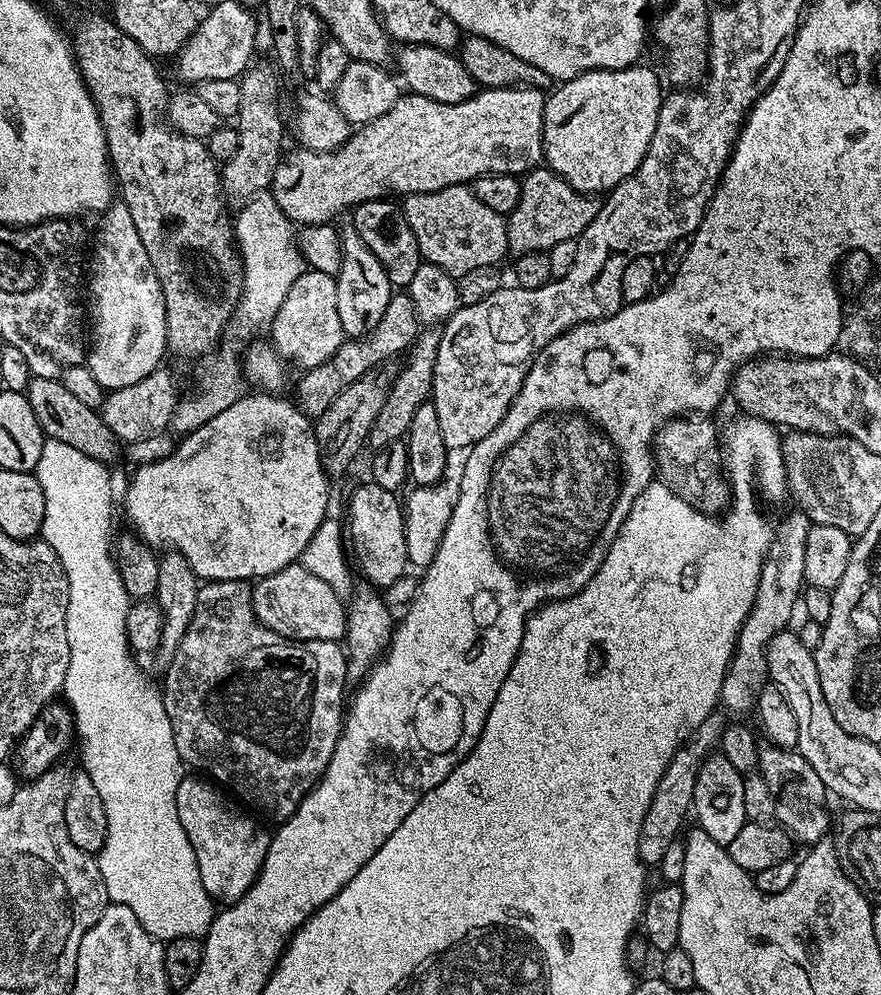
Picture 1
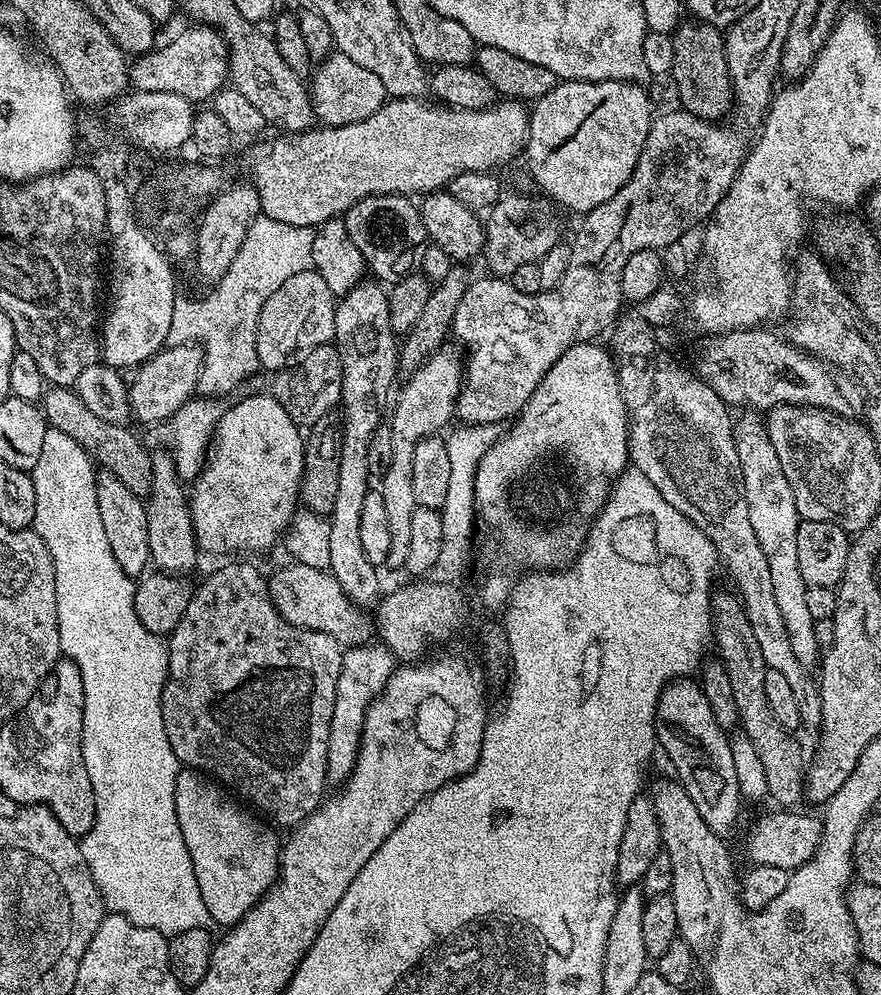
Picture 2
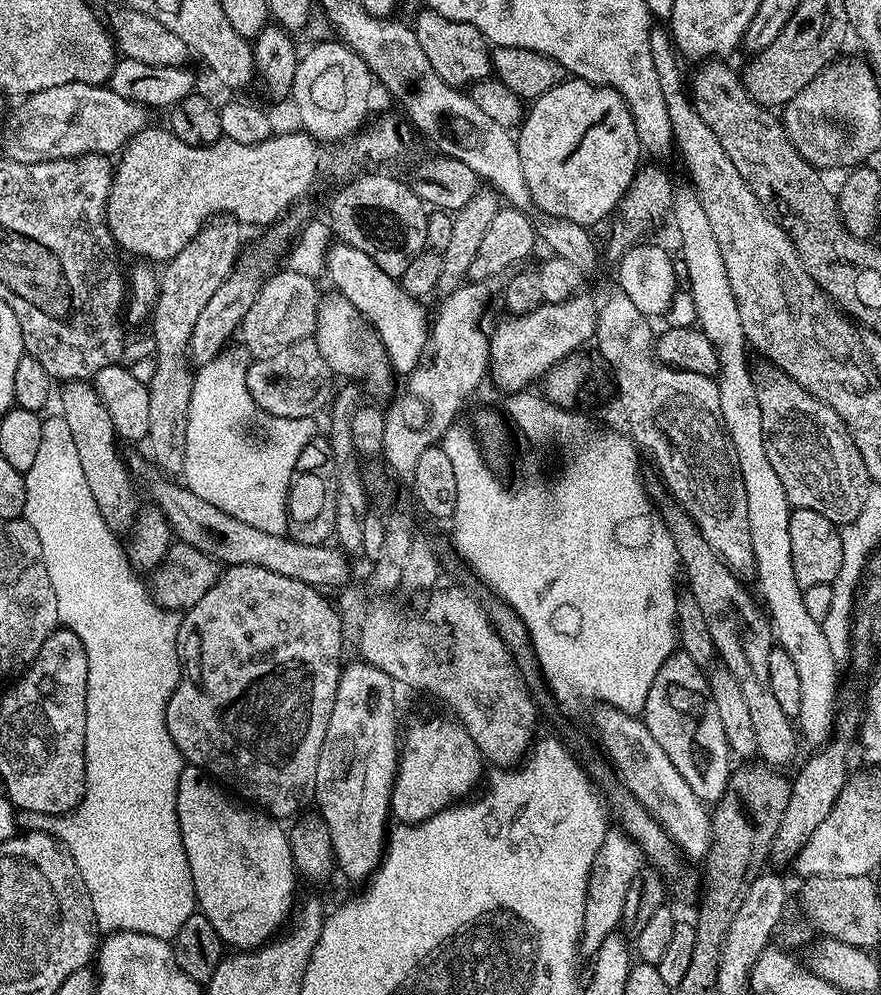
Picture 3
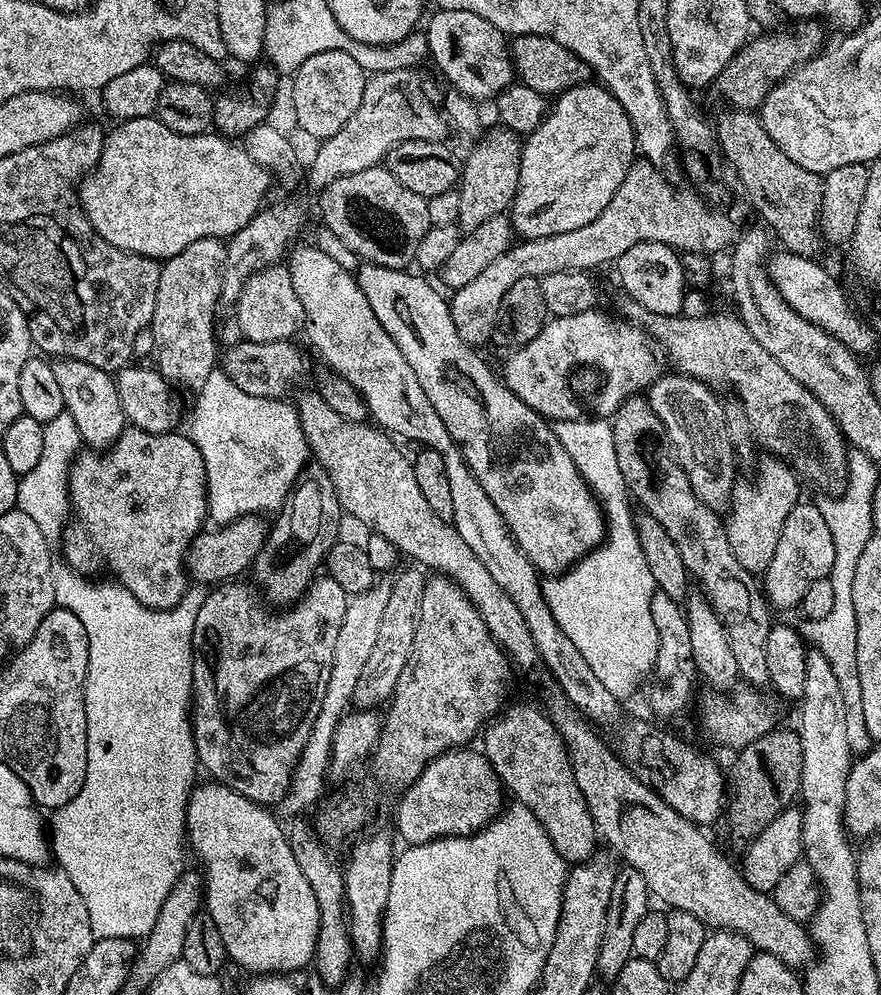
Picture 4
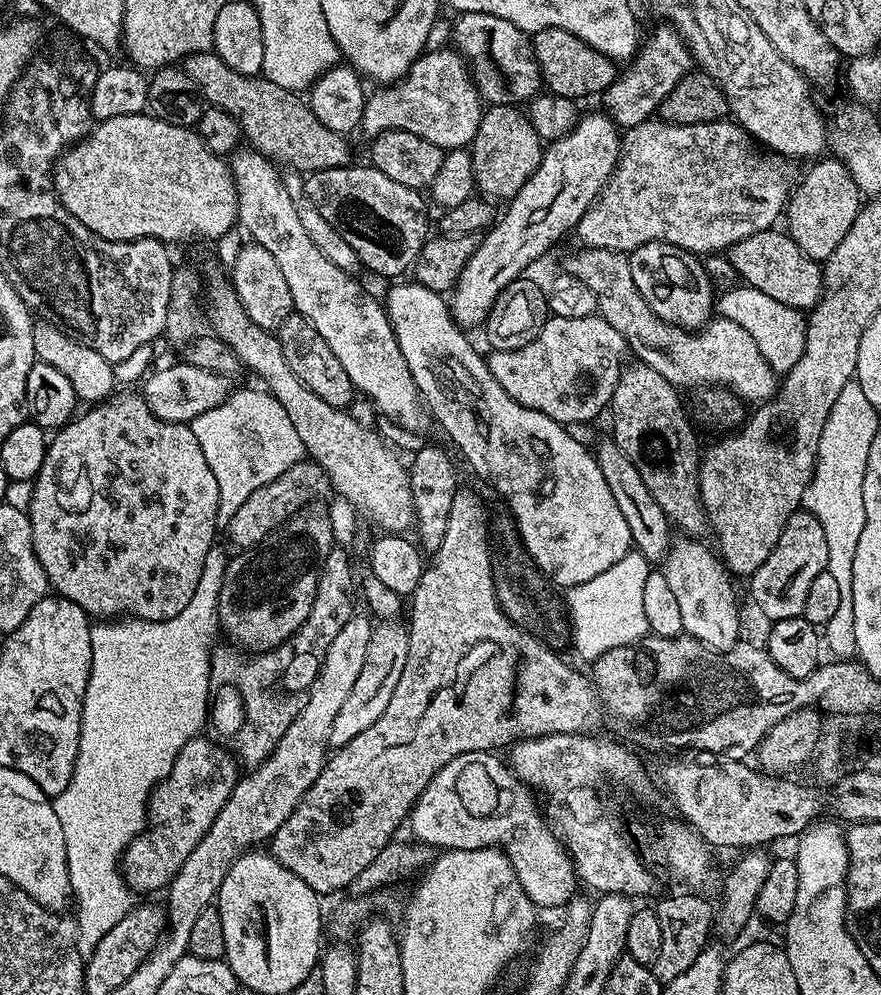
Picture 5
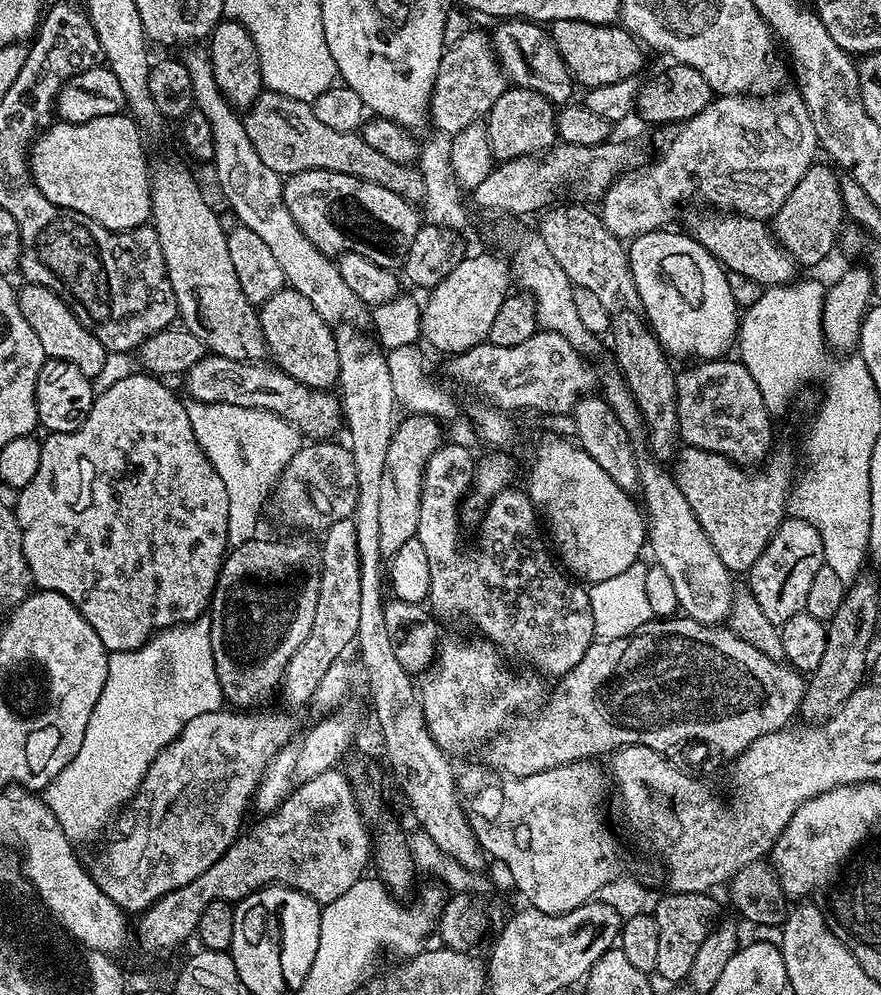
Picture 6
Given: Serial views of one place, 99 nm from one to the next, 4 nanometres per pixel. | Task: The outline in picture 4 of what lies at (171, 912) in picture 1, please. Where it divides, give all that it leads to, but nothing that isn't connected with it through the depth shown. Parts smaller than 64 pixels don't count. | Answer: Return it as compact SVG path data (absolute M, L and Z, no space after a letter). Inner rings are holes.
M64 411L51 422L44 425L42 434L42 455L30 470L30 474L19 477L16 508L30 514L42 534L50 541L61 539L62 533L70 519L70 501L68 499L68 469L74 457L81 451L82 441L74 418ZM56 566L52 569L54 594L59 607L70 610L70 614L78 617L78 622L86 626L88 635L88 673L84 683L84 709L86 710L86 782L82 782L82 790L66 802L66 806L55 809L50 820L50 852L55 863L74 882L74 890L82 894L82 902L86 902L86 914L90 914L90 930L96 940L102 938L126 938L136 942L148 936L158 922L162 904L170 894L174 882L178 882L180 873L185 871L184 848L186 844L187 804L194 785L197 783L198 761L196 747L192 737L192 639L194 638L194 620L198 618L198 610L206 595L200 586L189 587L188 592L173 608L158 610L147 608L130 594L121 584L109 582L99 584L96 578L89 578L83 572L75 572L67 566Z

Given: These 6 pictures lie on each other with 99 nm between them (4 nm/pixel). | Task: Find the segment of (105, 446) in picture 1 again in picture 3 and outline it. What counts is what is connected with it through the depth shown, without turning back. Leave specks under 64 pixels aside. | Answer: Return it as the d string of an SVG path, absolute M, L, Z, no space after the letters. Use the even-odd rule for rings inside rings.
M129 455L126 463L133 481L154 496L153 503L167 517L173 537L181 544L194 546L194 550L202 550L202 554L206 554L217 564L266 566L266 570L274 570L274 574L298 578L298 582L313 584L321 590L329 590L328 588L340 590L349 583L348 575L352 572L351 566L348 565L349 553L335 543L299 544L288 534L283 536L266 534L266 530L246 526L246 522L238 522L238 518L218 510L218 506L210 506L210 502L198 498L198 494L184 487L183 483L173 482L148 459L147 455L132 457Z

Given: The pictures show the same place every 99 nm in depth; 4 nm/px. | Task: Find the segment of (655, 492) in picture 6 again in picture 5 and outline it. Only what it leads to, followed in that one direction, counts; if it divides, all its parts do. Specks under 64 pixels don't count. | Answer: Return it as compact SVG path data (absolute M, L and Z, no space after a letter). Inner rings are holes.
M676 538L662 561L662 571L670 582L682 614L683 631L707 648L728 652L741 639L740 608L732 590L730 574L721 557L704 545L700 538ZM684 539L684 540L680 540Z

